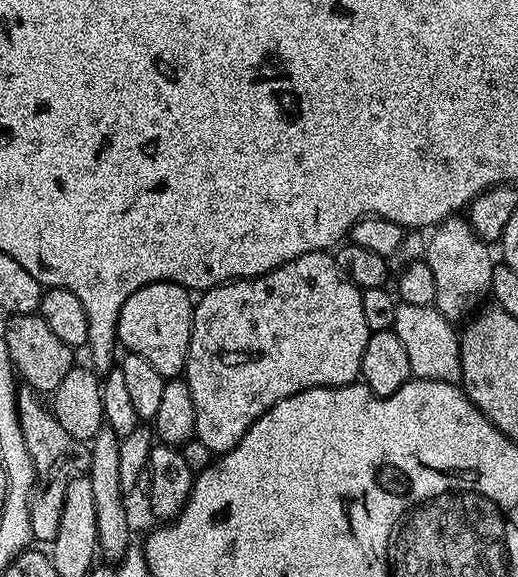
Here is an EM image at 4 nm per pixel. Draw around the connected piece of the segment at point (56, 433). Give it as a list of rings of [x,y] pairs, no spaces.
[[[21,385],[16,391],[16,407],[22,424],[22,436],[26,436],[26,452],[34,460],[36,479],[30,496],[30,528],[32,537],[37,543],[50,544],[58,532],[60,509],[66,496],[66,488],[72,478],[87,475],[92,455],[85,443],[74,440],[66,428],[58,424],[39,393],[31,386]]]

